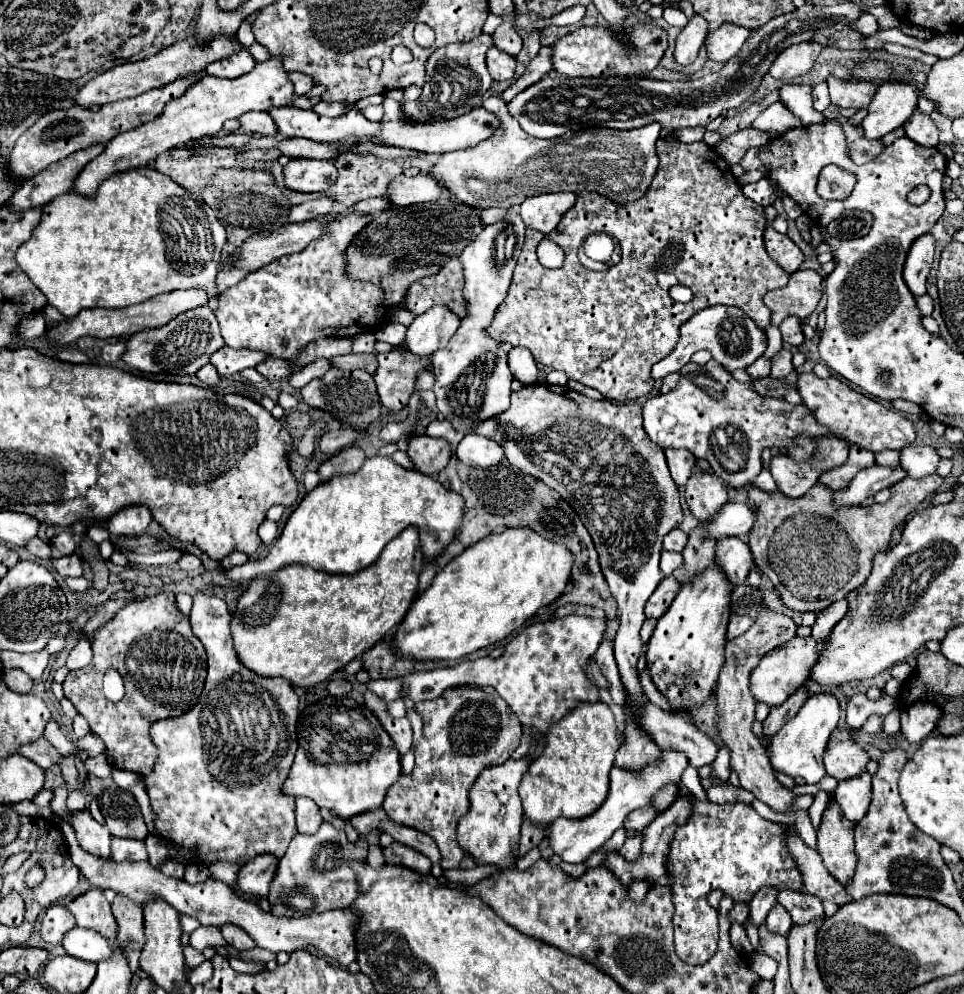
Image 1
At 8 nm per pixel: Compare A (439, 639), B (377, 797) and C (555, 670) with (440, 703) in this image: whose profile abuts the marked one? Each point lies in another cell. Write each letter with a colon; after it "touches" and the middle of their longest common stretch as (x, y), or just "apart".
A: apart
B: touches (389, 788)
C: touches (478, 686)

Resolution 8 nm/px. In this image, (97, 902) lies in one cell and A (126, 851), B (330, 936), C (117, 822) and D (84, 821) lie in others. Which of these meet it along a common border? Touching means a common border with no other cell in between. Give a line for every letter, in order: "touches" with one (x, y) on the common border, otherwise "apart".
A: apart
B: touches (98, 888)
C: apart
D: apart

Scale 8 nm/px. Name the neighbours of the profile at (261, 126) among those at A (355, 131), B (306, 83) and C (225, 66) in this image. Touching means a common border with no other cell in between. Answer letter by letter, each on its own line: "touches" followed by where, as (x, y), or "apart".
A: touches (274, 122)
B: apart
C: apart

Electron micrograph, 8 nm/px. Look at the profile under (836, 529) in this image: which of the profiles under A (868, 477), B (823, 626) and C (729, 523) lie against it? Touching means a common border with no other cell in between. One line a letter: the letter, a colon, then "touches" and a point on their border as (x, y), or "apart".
A: touches (840, 508)
B: touches (830, 605)
C: touches (756, 519)

